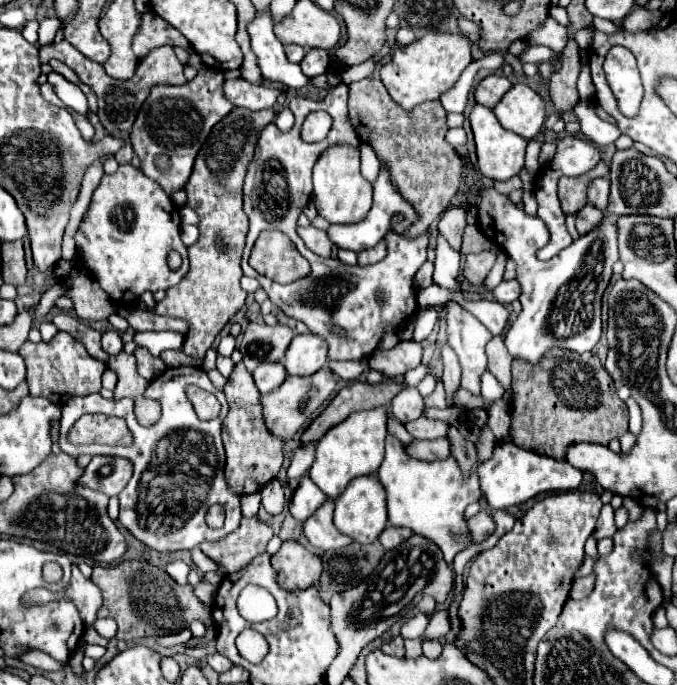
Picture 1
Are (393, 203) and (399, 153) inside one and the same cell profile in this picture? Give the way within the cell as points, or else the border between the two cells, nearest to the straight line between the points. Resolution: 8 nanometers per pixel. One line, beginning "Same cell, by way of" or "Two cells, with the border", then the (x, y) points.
Two cells, with the border (380, 163), (386, 164), (386, 167), (390, 170), (395, 188), (407, 202), (413, 205), (418, 217)

